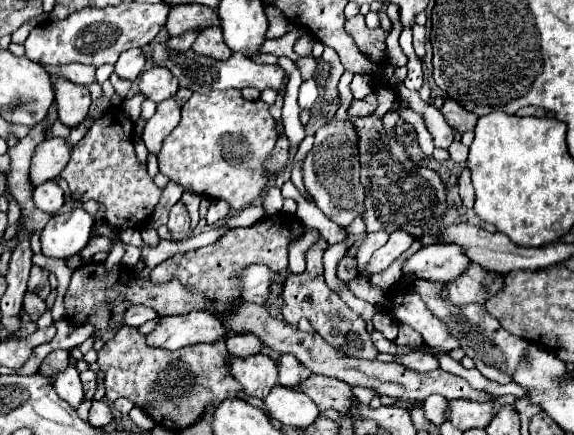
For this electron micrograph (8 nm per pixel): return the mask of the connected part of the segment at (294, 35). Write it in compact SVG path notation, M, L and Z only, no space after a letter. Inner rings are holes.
M295 27L295 29L291 29L289 33L285 33L285 35L279 37L279 39L269 39L269 41L265 41L263 47L261 47L261 53L273 53L275 57L287 55L291 61L297 61L299 55L293 51L293 45L299 41L301 35L303 35L303 29L301 29L301 27Z

